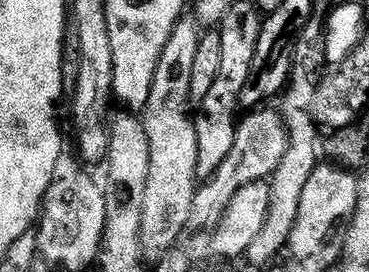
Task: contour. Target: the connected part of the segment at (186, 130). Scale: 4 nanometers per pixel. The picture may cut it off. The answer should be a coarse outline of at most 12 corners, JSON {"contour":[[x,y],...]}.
{"contour":[[180,17],[141,110],[149,175],[140,238],[161,255],[197,188],[189,66],[200,26]]}

